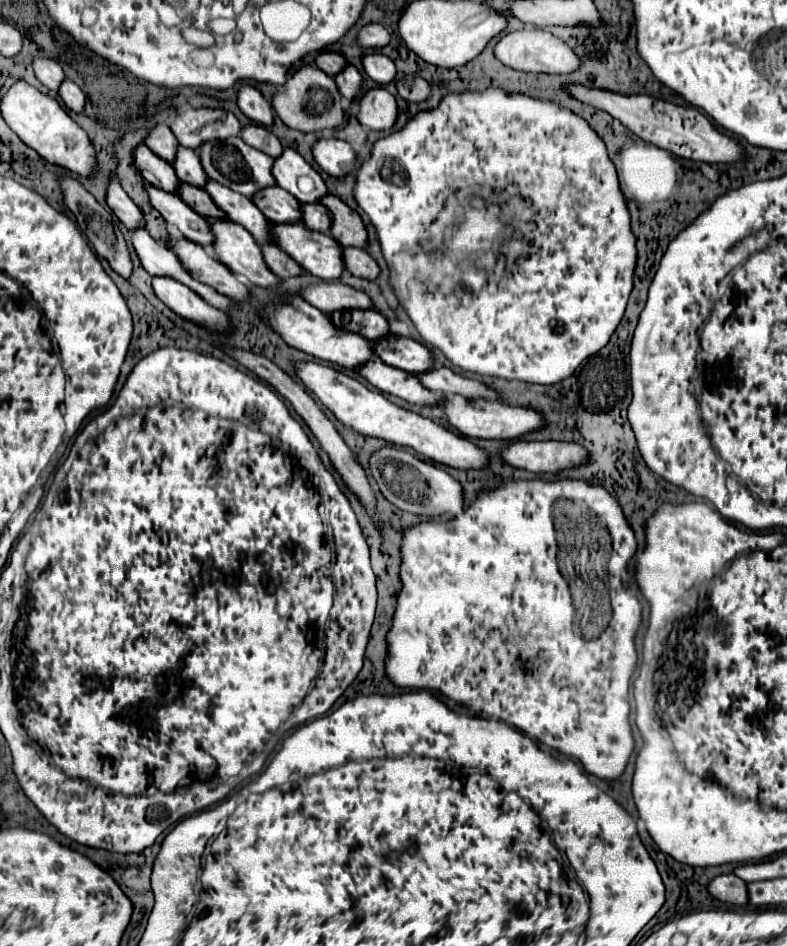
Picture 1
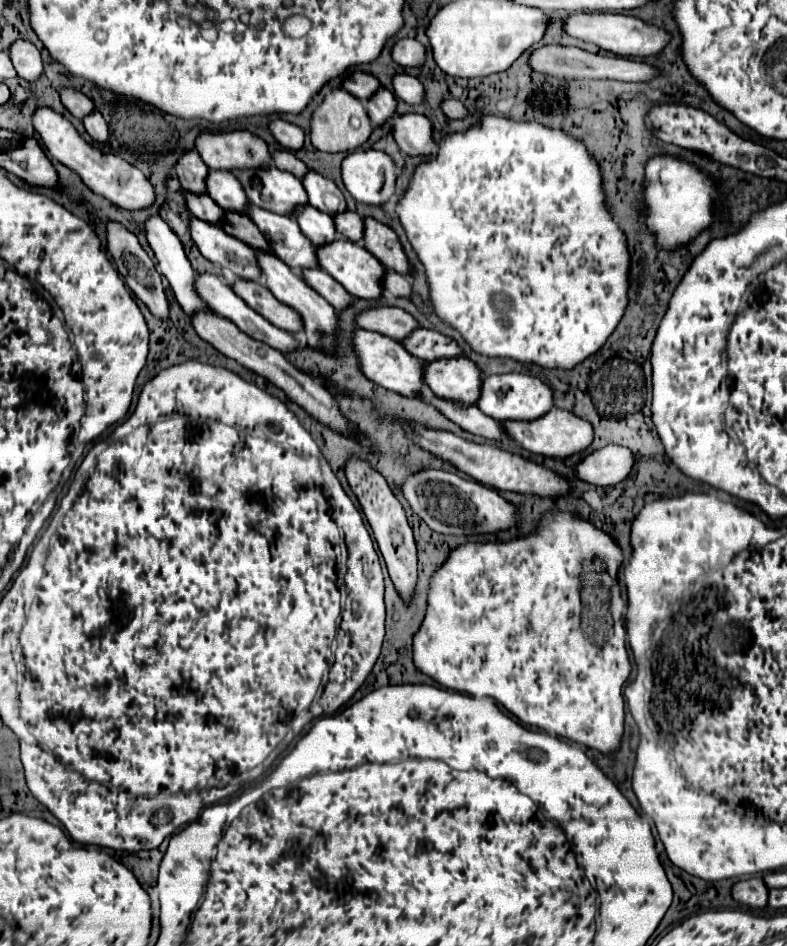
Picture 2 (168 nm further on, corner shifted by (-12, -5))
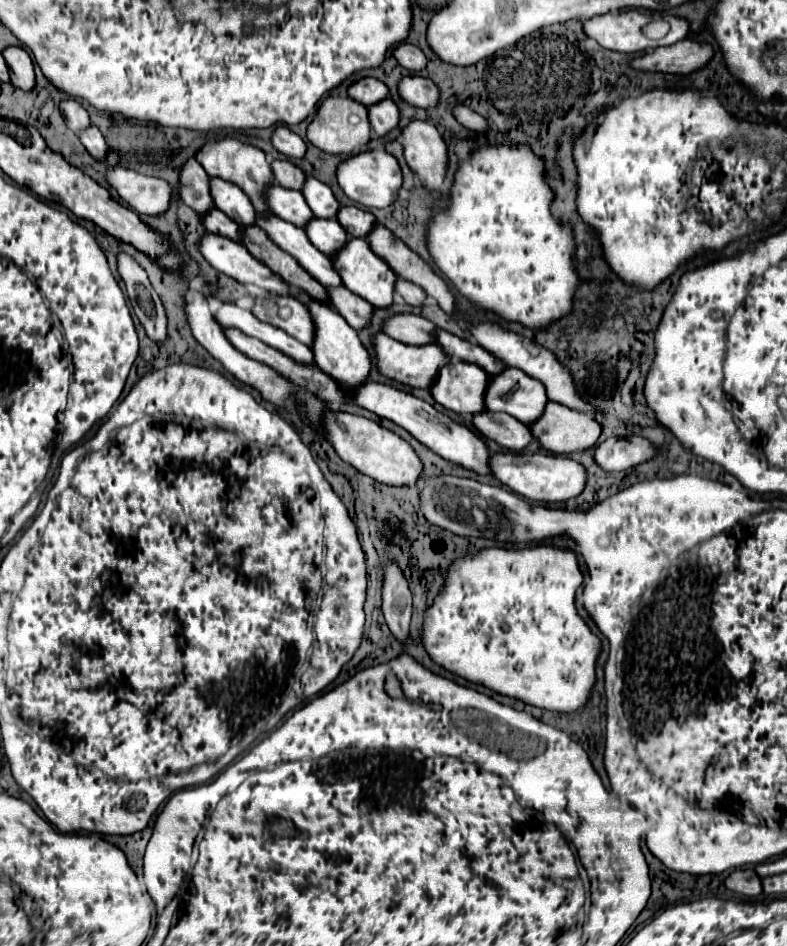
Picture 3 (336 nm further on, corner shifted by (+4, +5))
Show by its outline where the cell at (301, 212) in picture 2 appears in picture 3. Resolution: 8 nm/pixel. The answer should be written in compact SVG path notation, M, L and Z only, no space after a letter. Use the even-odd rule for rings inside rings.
M314 218L306 226L306 234L320 252L328 254L328 258L332 258L332 254L336 254L336 250L340 250L340 246L344 246L344 242L348 242L348 232L340 226L340 222L336 218L334 220L332 218L330 220Z

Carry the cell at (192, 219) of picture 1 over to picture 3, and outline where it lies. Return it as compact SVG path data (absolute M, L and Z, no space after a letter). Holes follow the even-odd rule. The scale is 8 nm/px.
M206 234L202 238L200 250L218 272L228 274L242 284L254 284L276 296L294 296L292 288L268 266L256 260L242 244L216 234Z

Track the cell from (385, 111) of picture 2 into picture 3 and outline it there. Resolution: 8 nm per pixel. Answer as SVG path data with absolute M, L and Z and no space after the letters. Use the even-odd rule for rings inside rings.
M382 100L368 108L372 130L382 138L398 128L400 122L400 110L392 100Z

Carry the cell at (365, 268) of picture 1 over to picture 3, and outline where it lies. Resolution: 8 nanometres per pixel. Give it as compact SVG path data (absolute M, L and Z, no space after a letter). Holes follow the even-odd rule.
M398 278L396 282L396 294L400 294L410 306L424 306L424 300L426 300L426 292L420 286L406 282L402 278Z

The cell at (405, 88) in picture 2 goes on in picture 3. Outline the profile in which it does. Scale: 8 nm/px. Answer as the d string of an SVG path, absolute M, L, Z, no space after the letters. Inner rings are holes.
M420 76L402 78L398 84L398 92L406 102L422 110L434 110L440 104L440 90L428 78L420 78Z

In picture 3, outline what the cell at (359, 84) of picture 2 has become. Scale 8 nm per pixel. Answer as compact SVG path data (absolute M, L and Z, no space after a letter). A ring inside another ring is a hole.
M362 78L348 88L348 94L364 106L372 106L372 102L380 102L380 98L390 98L388 86L376 78Z

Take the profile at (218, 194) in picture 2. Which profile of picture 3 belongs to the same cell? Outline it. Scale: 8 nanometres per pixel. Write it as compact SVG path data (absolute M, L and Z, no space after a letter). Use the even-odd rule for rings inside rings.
M212 178L210 180L210 188L212 188L212 196L216 206L234 222L238 222L240 226L252 226L256 224L256 214L254 214L254 206L250 202L250 198L232 182L220 180L220 178Z

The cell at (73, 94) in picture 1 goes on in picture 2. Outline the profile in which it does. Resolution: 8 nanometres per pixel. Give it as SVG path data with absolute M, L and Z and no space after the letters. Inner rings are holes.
M94 108L94 112L90 116L84 116L84 128L86 132L96 140L96 142L106 142L108 140L108 124L102 118L102 114Z

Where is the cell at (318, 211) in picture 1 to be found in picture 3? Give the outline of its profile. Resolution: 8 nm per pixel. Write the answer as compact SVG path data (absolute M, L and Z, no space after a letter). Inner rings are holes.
M356 206L340 208L338 222L344 226L344 230L352 238L366 238L370 234L370 230L378 224L378 220L376 220L374 214L370 214L368 210L356 208Z

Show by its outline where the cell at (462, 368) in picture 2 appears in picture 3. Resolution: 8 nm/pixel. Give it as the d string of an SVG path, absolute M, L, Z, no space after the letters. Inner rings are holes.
M450 362L440 370L430 392L444 408L456 414L474 416L478 412L486 412L484 394L488 382L490 376L484 374L480 366L468 362Z

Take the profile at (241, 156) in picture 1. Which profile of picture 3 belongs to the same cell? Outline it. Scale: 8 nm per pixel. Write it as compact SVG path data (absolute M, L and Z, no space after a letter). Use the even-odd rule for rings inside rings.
M278 184L268 190L268 204L278 218L300 228L308 226L308 218L314 218L312 210L308 210L308 204L304 202L302 192L286 190Z

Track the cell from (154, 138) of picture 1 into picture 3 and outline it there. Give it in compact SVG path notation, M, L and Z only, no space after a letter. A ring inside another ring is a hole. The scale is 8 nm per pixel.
M190 158L184 164L180 172L178 190L180 190L180 198L184 200L184 204L190 206L200 216L204 216L214 206L214 198L210 194L210 176L194 158Z

